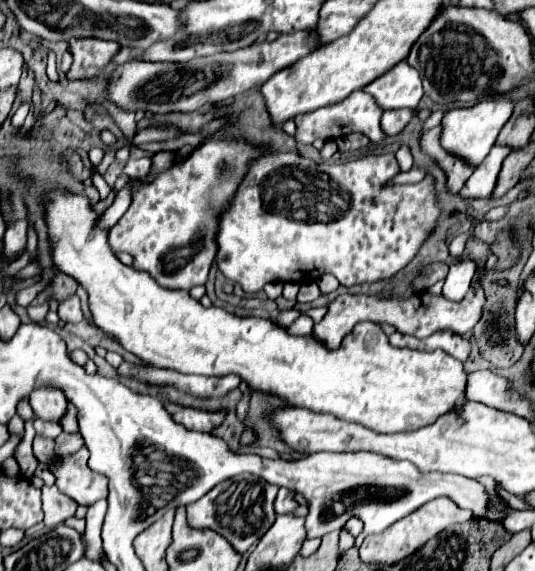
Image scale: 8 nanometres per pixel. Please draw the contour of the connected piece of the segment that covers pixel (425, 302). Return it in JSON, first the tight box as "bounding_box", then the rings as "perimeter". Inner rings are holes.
{"bounding_box":[313,287,485,347],"perimeter":[[[477,287],[475,291],[469,291],[467,297],[459,303],[449,301],[441,295],[431,295],[431,293],[415,293],[407,299],[397,299],[397,297],[379,297],[379,295],[349,295],[343,293],[337,299],[333,299],[327,307],[327,315],[313,327],[313,333],[317,339],[321,339],[329,347],[339,347],[341,339],[355,327],[359,321],[373,321],[373,323],[391,323],[397,327],[397,331],[413,335],[413,337],[429,337],[437,331],[453,331],[453,333],[465,333],[475,327],[475,323],[481,317],[485,297],[481,289]]]}

